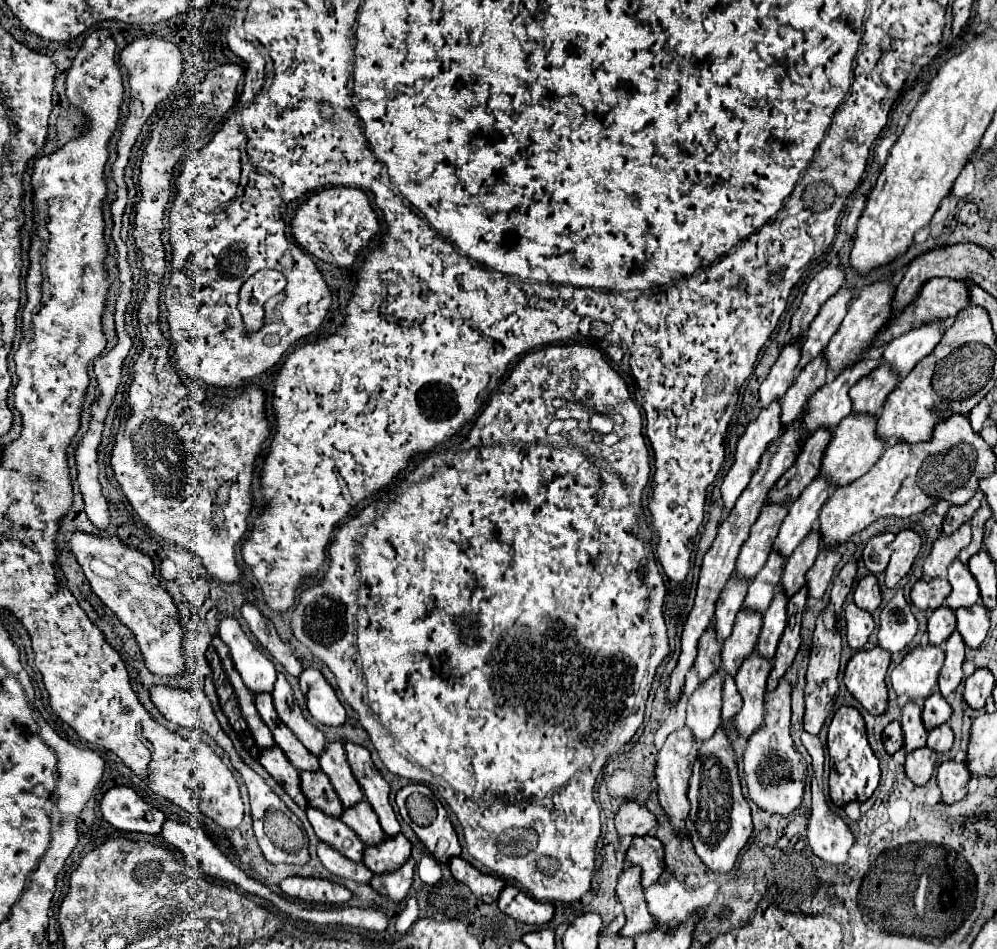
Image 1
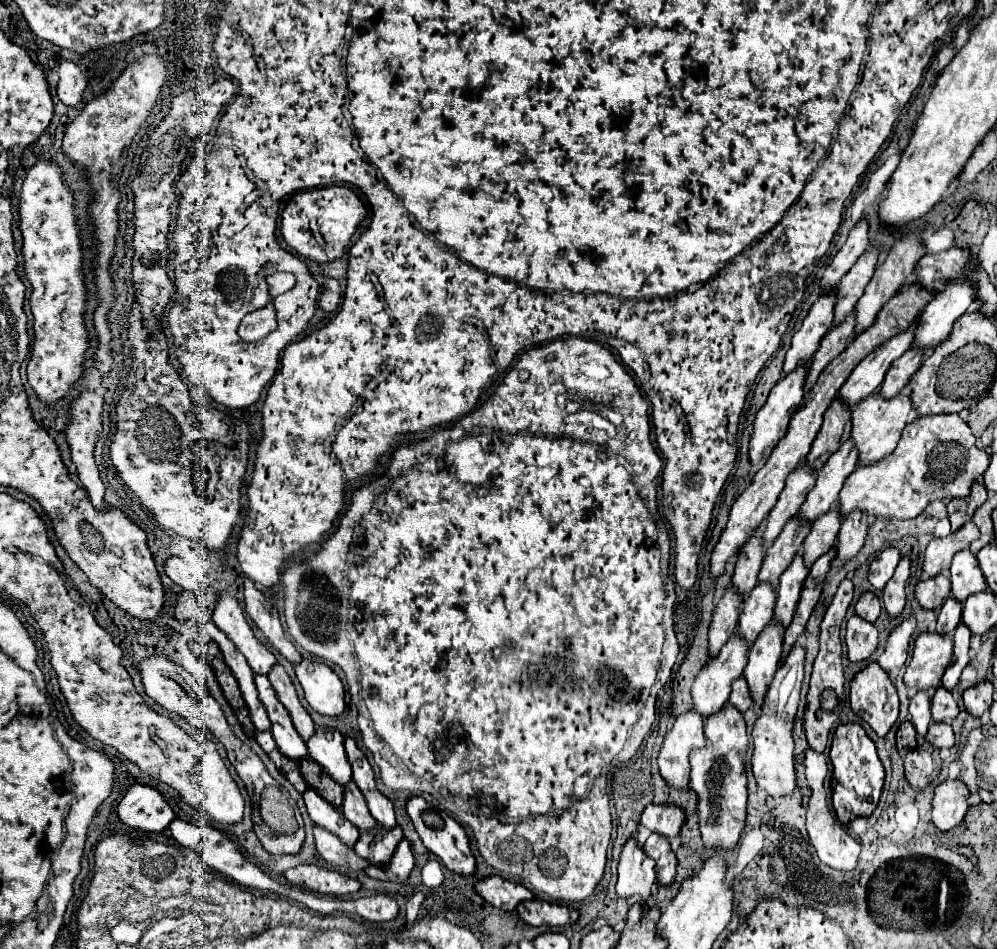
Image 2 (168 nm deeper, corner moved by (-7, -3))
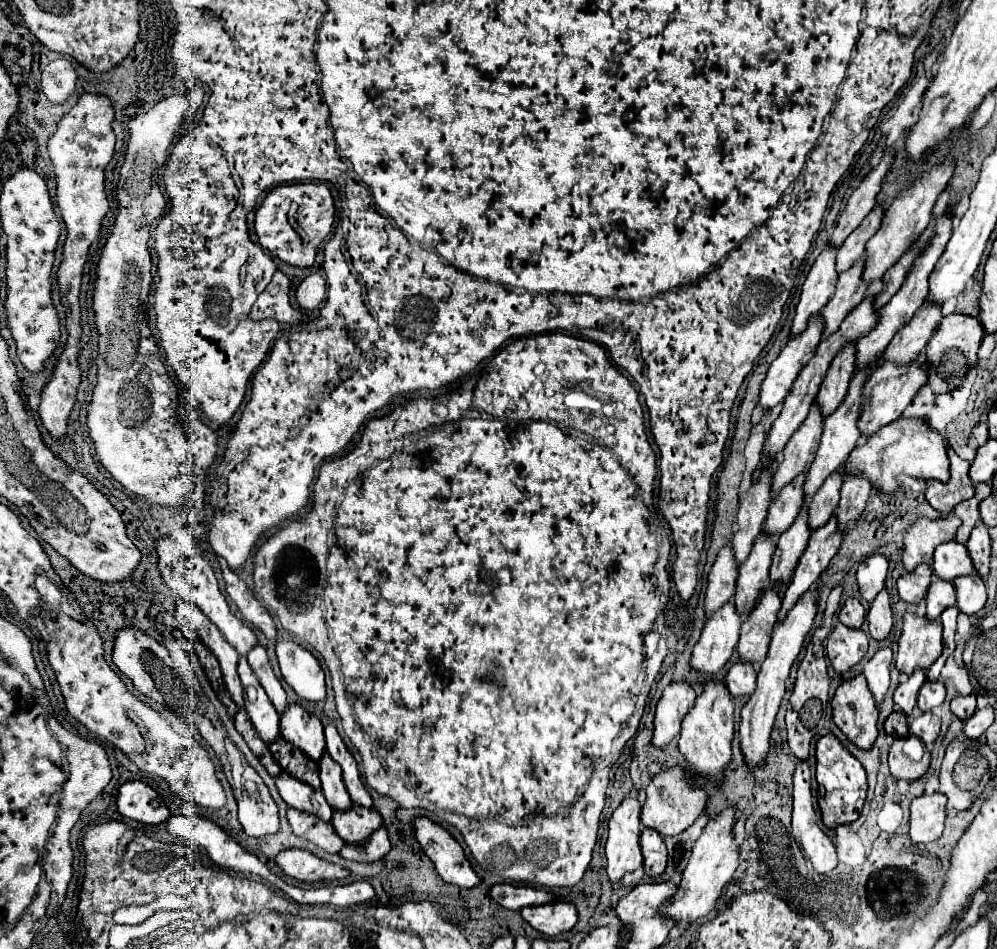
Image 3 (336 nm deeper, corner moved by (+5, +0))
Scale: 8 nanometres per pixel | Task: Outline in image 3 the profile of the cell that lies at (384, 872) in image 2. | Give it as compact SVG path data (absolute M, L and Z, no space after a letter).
M380 827L374 833L374 837L370 837L364 845L344 845L340 855L344 859L358 861L358 863L376 863L376 861L382 861L390 853L390 849L392 847L388 841L386 827Z

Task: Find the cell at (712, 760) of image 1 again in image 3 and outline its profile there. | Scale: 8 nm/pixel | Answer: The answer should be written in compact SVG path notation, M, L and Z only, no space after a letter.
M708 681L704 685L704 691L698 695L694 709L682 721L678 749L698 775L722 785L726 767L732 761L732 749L730 749L732 737L734 737L734 699L724 687L724 683Z

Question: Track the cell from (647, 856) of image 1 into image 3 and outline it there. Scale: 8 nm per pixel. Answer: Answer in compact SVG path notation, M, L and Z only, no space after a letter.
M644 829L640 835L640 847L644 855L644 871L648 877L656 879L666 869L666 845L654 829Z

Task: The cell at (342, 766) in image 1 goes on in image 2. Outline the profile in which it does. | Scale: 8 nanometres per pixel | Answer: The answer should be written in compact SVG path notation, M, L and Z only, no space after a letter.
M316 728L316 732L306 740L308 756L318 762L338 784L352 780L352 768L346 762L342 738L344 736L338 730L332 730L332 738L328 738L322 728Z

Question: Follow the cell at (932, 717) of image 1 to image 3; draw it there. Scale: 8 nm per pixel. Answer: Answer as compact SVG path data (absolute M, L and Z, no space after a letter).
M926 681L918 693L918 707L920 711L932 711L934 707L942 705L946 697L946 689L942 681Z

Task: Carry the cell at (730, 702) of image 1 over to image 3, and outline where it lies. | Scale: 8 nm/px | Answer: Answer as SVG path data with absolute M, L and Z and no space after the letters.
M738 661L730 667L730 671L724 677L724 685L728 687L730 695L736 699L740 695L752 695L756 689L756 671L752 663Z

